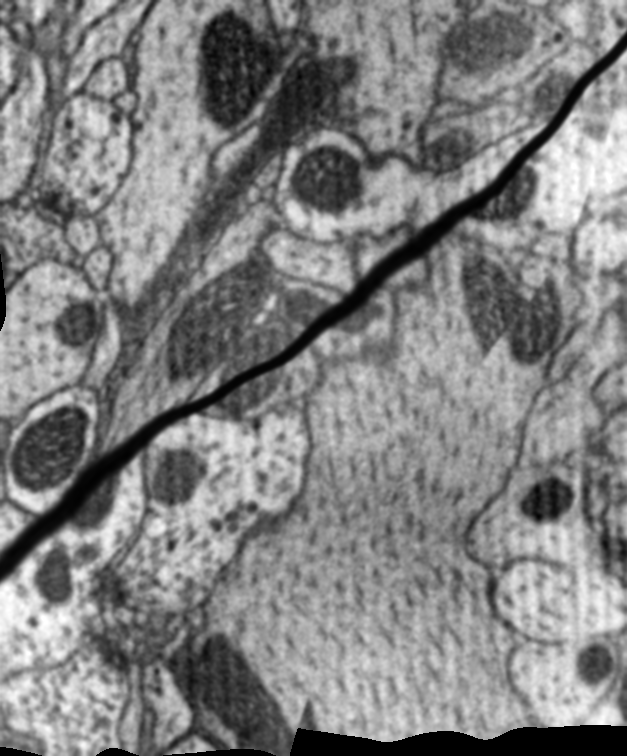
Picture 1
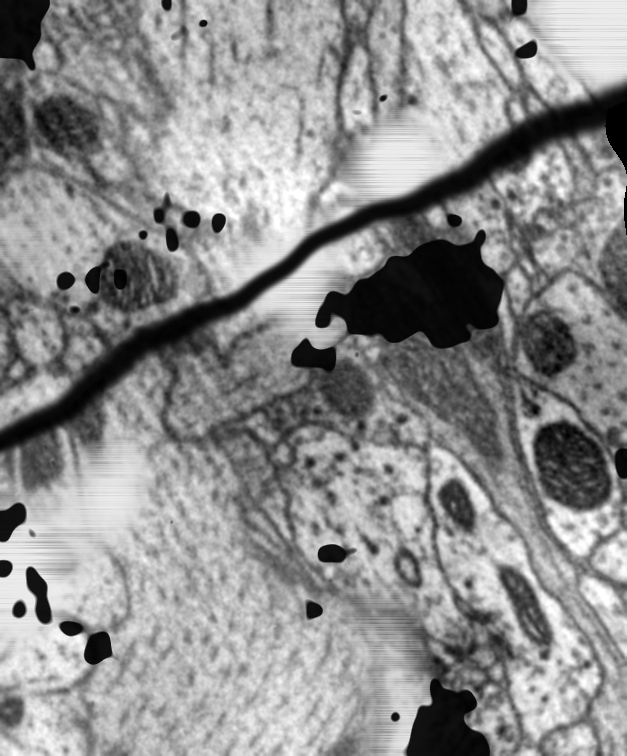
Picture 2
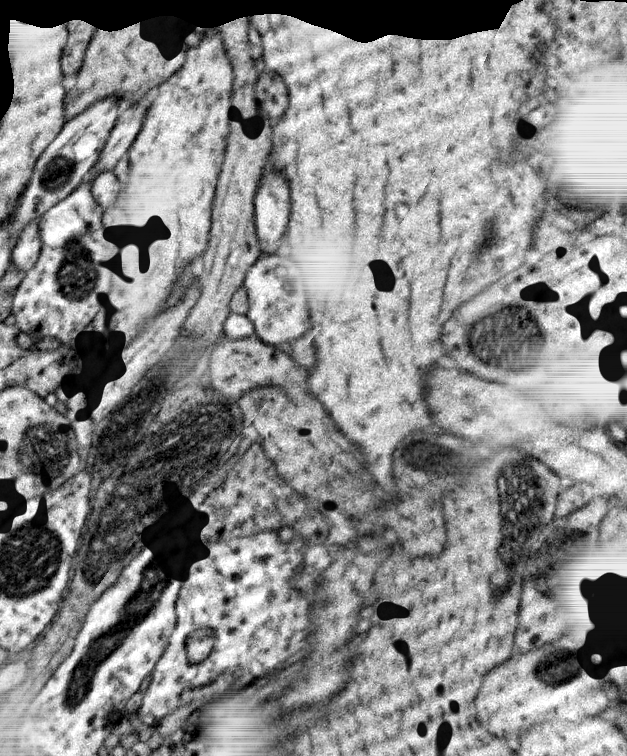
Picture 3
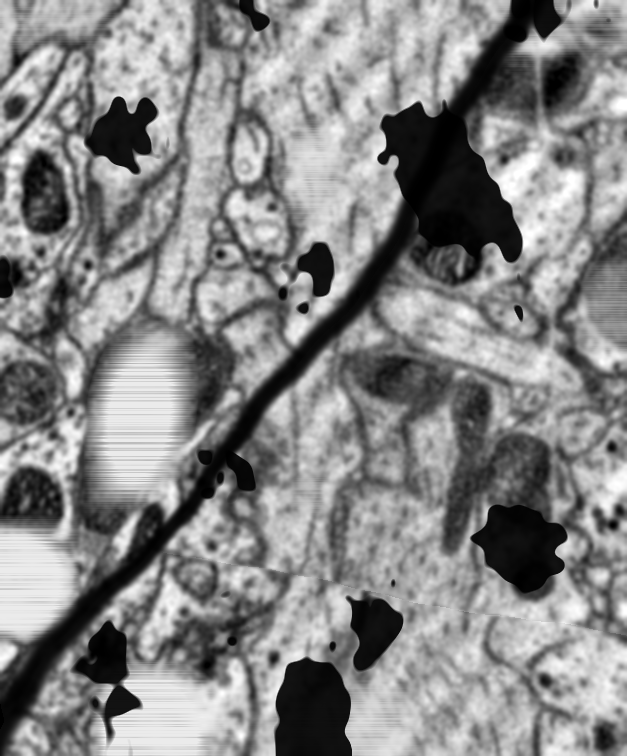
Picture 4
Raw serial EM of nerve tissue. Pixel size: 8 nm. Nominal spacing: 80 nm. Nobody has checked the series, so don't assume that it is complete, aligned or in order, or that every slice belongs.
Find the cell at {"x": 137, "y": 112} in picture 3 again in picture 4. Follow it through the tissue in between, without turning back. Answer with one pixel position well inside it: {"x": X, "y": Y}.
{"x": 41, "y": 208}

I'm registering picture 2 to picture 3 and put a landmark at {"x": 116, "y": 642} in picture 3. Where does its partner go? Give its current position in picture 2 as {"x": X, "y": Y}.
{"x": 496, "y": 567}

